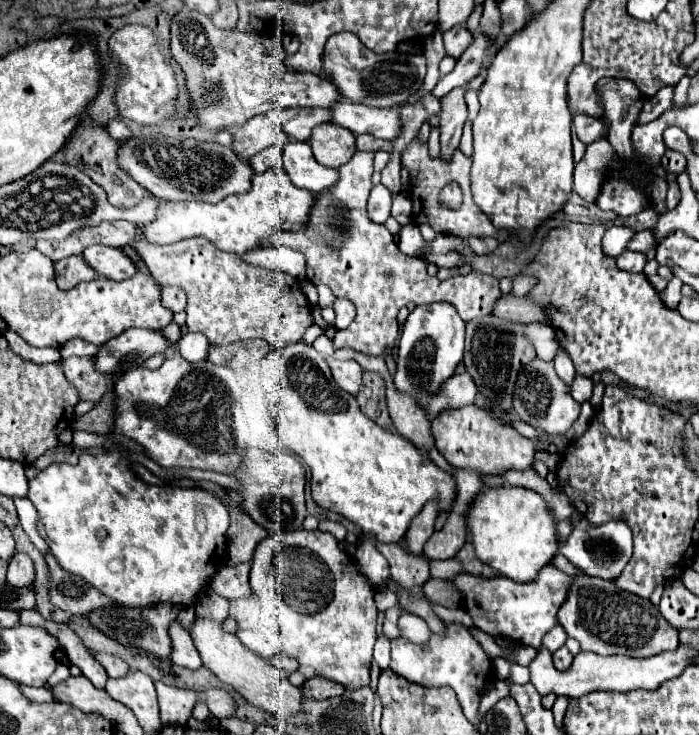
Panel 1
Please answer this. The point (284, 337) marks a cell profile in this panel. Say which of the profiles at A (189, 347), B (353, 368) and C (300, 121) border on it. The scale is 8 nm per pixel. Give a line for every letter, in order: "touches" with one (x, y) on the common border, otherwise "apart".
A: touches (204, 335)
B: apart
C: apart

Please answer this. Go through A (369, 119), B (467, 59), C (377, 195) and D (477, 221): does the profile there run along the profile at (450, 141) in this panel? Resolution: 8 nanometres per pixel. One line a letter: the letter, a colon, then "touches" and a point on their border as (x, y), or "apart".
A: apart
B: touches (450, 92)
C: apart
D: touches (450, 157)

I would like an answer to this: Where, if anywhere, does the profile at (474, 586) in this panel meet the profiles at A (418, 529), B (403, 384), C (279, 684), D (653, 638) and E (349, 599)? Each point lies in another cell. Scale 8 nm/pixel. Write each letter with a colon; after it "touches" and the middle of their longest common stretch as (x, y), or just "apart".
A: apart
B: apart
C: apart
D: touches (563, 602)
E: apart

